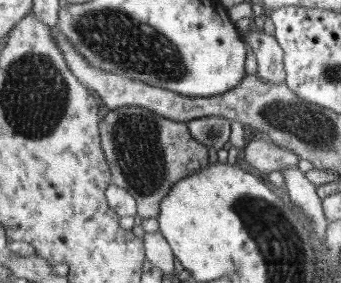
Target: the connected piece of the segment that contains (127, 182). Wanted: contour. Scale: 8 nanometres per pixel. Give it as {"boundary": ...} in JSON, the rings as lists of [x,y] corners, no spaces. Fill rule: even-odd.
{"boundary":[[[128,106],[110,111],[106,117],[102,117],[101,133],[102,149],[105,150],[113,174],[112,183],[126,189],[136,198],[137,211],[141,219],[158,219],[162,203],[166,199],[166,195],[170,193],[170,189],[184,177],[198,173],[200,169],[209,165],[208,147],[190,133],[187,122],[172,121],[170,118],[146,108]]]}

